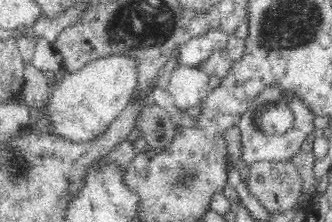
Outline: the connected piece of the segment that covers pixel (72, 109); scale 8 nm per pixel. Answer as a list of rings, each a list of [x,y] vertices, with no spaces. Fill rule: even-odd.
[[[125,53],[97,57],[85,62],[80,69],[68,72],[61,78],[49,80],[50,93],[46,105],[40,108],[38,116],[46,118],[47,129],[70,141],[89,141],[106,130],[114,118],[127,106],[139,86],[139,63],[135,57]]]

